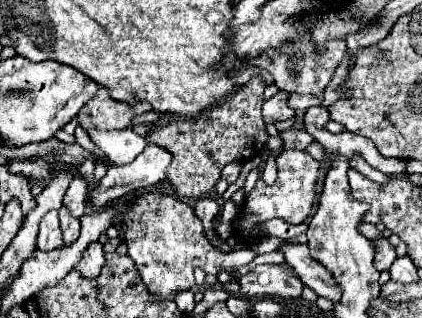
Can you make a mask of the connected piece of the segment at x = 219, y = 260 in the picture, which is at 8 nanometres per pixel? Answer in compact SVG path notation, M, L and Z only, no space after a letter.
M146 192L120 216L128 256L134 260L148 290L158 298L174 298L178 292L190 290L194 286L194 268L218 276L222 268L248 266L258 256L252 248L234 250L230 254L218 252L204 236L202 220L194 210L186 202L168 194Z

